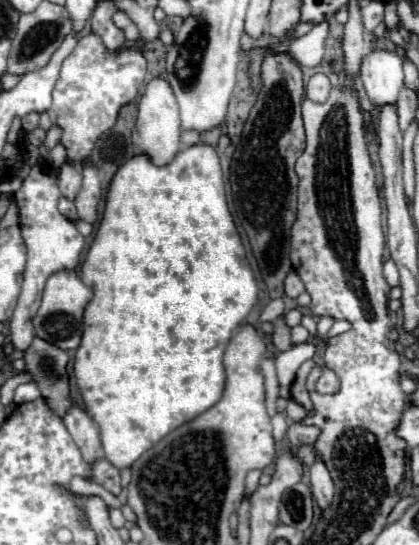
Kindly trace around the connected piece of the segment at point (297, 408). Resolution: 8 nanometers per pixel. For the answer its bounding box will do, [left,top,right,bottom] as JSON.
[286,398,308,420]

